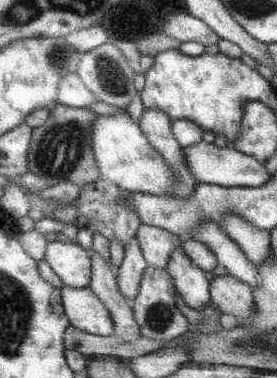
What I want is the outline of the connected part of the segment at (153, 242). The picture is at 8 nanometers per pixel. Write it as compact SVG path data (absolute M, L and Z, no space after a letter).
M140 224L134 238L139 244L142 256L147 265L163 269L168 255L181 244L178 235L169 233L166 229L154 225Z

